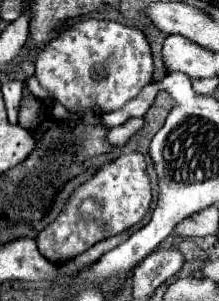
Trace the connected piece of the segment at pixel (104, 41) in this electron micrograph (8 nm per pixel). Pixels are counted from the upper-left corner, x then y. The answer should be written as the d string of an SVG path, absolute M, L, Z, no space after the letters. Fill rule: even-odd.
M85 18L55 38L35 60L35 76L57 102L67 110L99 108L103 112L119 110L135 98L153 78L151 46L145 34L111 20ZM103 70L107 78L95 80L93 74Z

